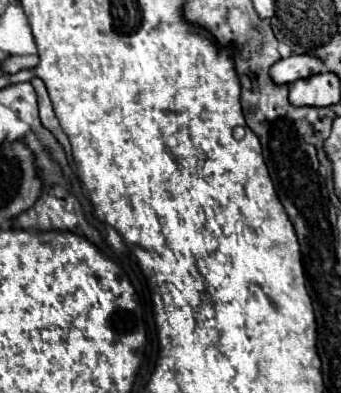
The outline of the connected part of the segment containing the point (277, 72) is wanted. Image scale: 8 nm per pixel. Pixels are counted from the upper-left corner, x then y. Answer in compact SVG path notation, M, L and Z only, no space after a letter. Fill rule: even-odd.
M291 55L287 59L277 61L271 69L269 69L269 77L277 83L277 85L289 85L297 79L303 77L311 77L321 73L325 67L317 57L311 55Z

